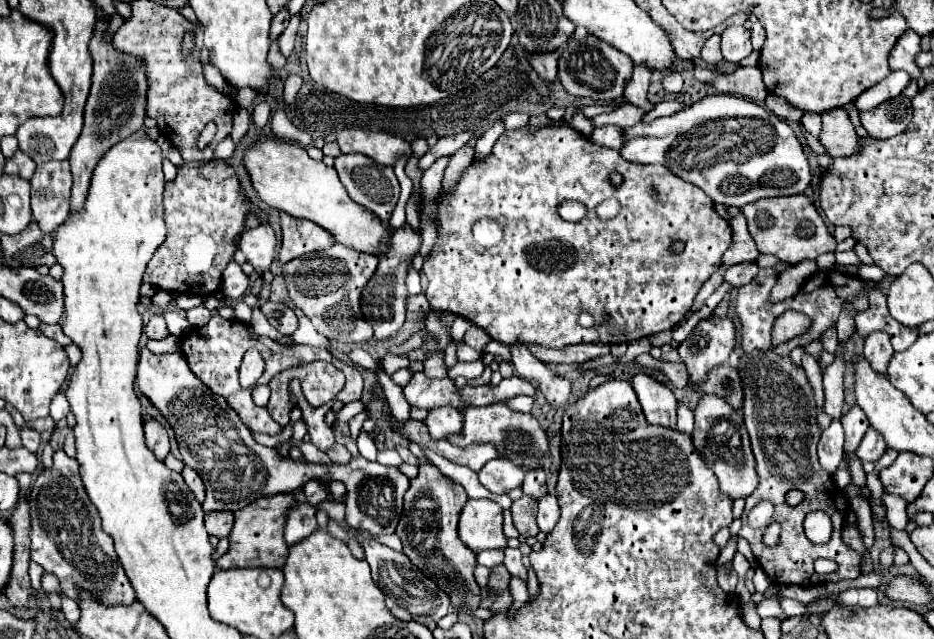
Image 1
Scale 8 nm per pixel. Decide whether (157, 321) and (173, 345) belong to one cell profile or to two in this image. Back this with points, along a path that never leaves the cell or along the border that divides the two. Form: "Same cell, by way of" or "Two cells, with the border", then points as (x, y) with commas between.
Two cells, with the border (145, 339), (160, 341), (161, 339), (165, 339), (165, 337), (168, 337), (170, 334)

